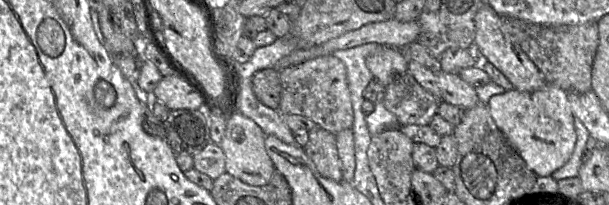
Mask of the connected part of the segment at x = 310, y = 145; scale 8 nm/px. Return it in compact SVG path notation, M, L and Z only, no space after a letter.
M315 127L308 131L308 137L308 142L303 148L318 172L333 181L343 181L335 135L321 127Z

